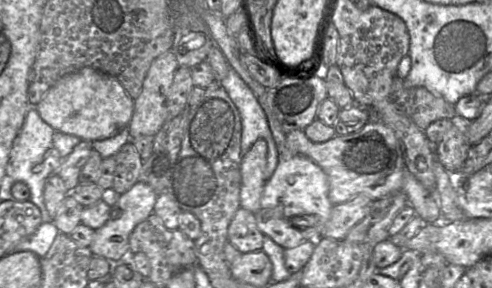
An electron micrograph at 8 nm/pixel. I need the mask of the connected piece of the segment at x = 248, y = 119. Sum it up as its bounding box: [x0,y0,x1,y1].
[220,69,279,183]

